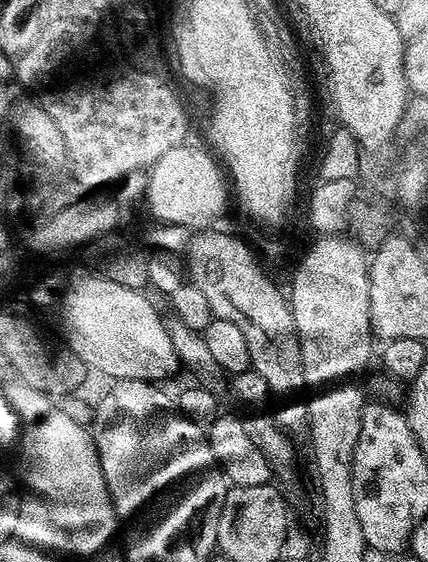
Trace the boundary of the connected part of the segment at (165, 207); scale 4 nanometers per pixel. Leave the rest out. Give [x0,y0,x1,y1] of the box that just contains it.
[146,142,230,230]

